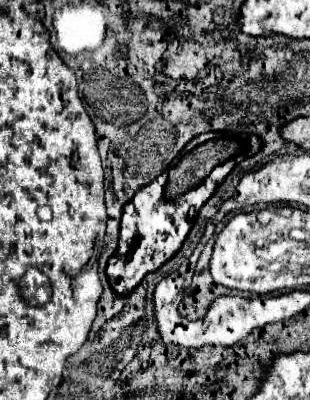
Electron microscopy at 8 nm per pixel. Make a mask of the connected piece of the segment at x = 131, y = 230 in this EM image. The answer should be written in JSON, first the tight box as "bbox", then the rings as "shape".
{"bbox":[106,159,236,295],"shape":[[[234,159],[224,161],[222,165],[214,167],[212,173],[198,187],[194,187],[188,193],[184,193],[176,199],[170,199],[170,201],[162,199],[164,187],[166,187],[164,175],[156,177],[152,183],[148,183],[136,191],[136,195],[122,209],[120,241],[118,241],[116,253],[108,259],[108,267],[106,267],[110,287],[114,291],[118,291],[118,295],[128,295],[144,279],[144,275],[156,271],[158,267],[162,267],[168,259],[172,259],[180,251],[188,231],[192,229],[190,213],[198,213],[198,209],[212,197],[218,183],[222,183],[224,177],[234,169],[234,165],[236,165]]]}

